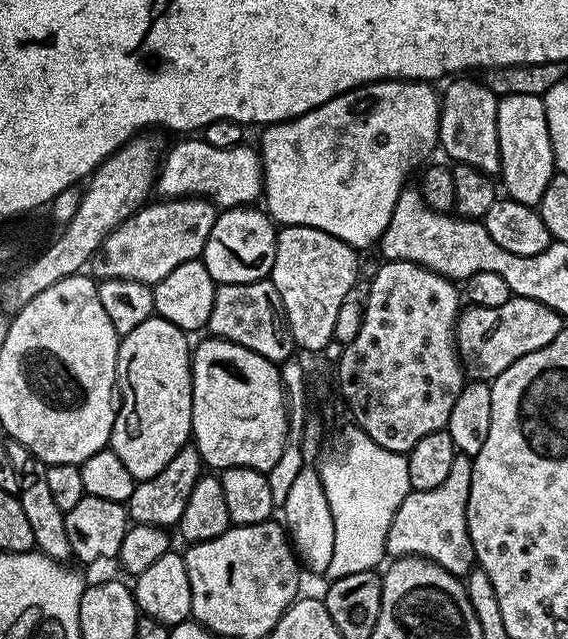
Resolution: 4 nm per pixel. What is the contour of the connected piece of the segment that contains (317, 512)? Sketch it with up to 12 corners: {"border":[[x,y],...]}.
{"border":[[304,465],[281,520],[304,571],[326,575],[332,510],[318,469]]}

